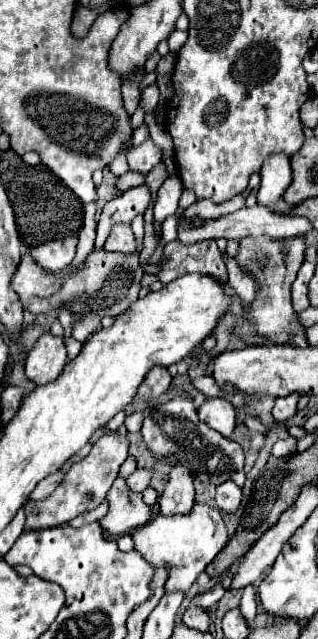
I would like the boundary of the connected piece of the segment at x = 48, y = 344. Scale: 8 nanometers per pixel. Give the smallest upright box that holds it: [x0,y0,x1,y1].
[26,333,68,385]

